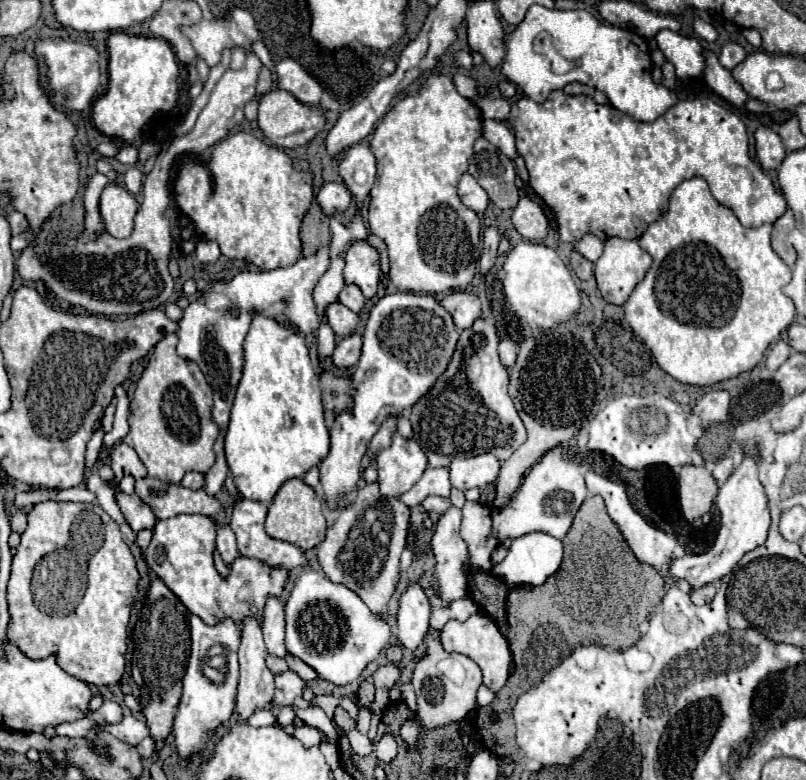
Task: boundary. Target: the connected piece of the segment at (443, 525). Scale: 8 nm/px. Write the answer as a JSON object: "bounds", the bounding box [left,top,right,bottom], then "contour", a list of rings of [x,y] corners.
{"bounds":[432,506,468,602],"contour":[[[450,506],[440,516],[432,536],[432,554],[436,558],[434,572],[444,602],[452,602],[466,596],[466,576],[462,566],[468,558],[468,546],[460,536],[460,522],[460,508]]]}

